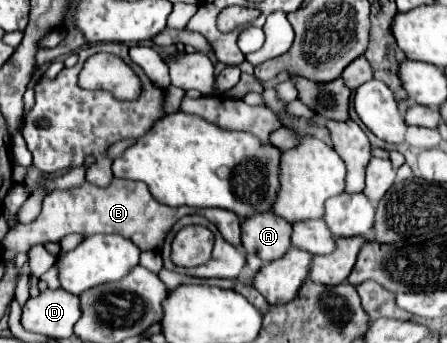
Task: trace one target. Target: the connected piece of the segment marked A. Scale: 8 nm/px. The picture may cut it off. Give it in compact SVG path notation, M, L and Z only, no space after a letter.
M270 212L270 216L252 216L252 220L242 222L242 246L248 254L256 254L262 262L272 262L282 258L292 246L292 226L282 218Z

